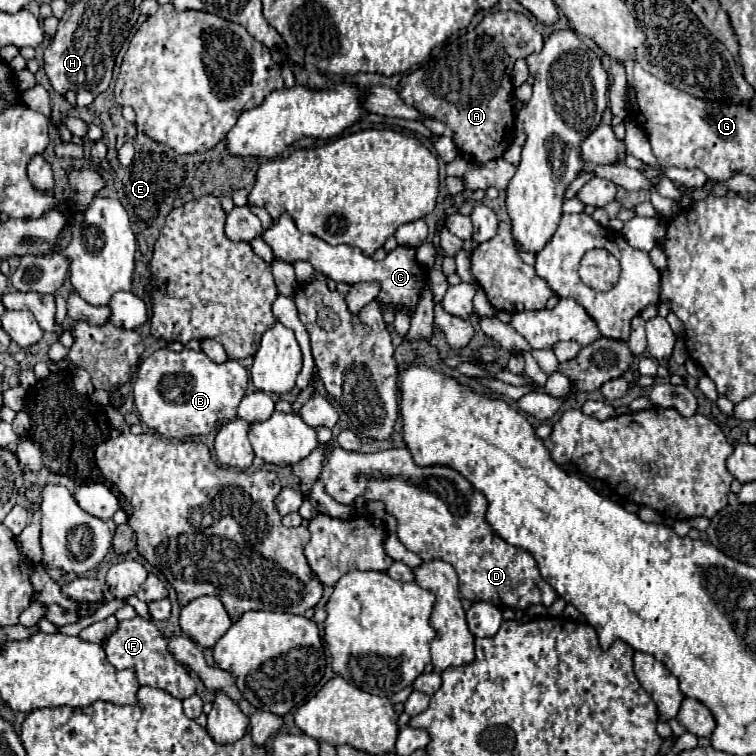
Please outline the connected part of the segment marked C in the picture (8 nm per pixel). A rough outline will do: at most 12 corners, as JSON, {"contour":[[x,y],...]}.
{"contour":[[282,213],[260,237],[336,283],[380,283],[382,307],[420,299],[426,269],[398,245],[382,261],[302,233]]}

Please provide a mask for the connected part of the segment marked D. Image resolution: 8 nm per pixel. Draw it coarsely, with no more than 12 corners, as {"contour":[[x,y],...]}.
{"contour":[[318,445],[290,465],[308,495],[382,501],[398,539],[448,561],[464,599],[558,597],[486,523],[458,471],[408,449]]}

